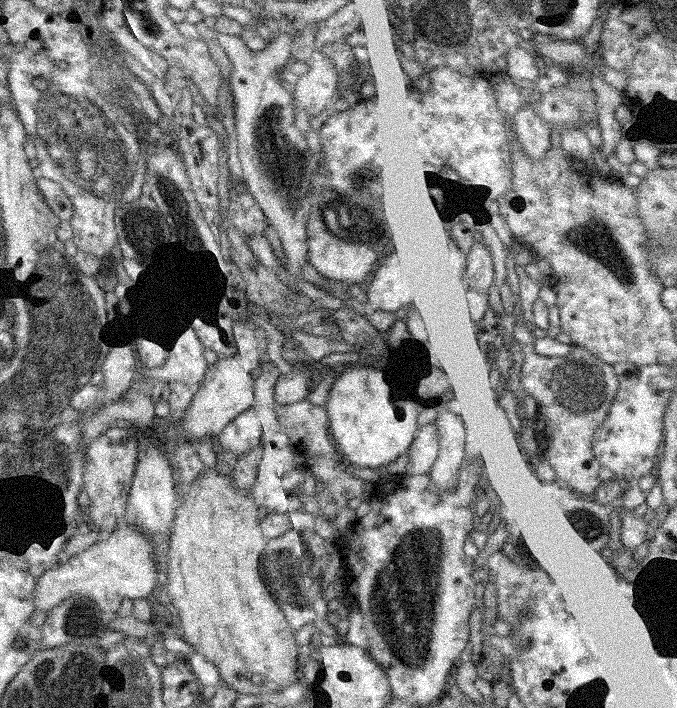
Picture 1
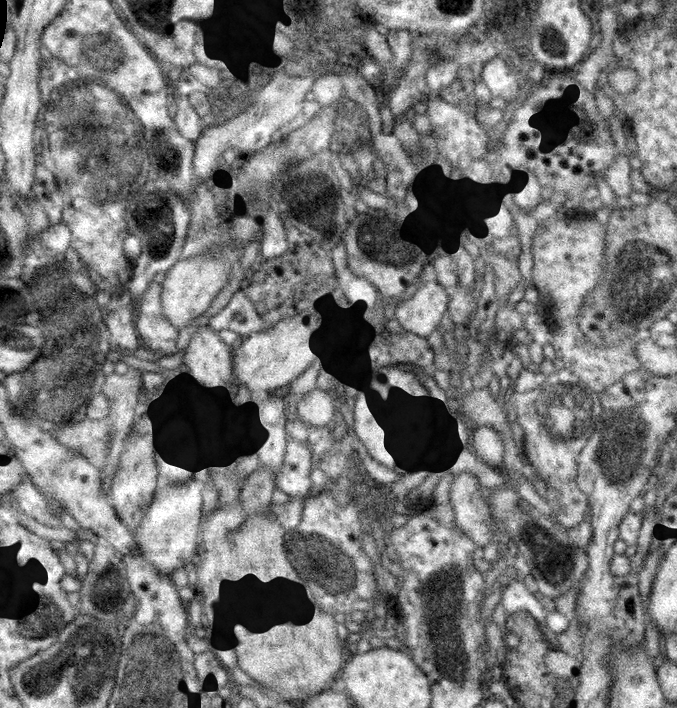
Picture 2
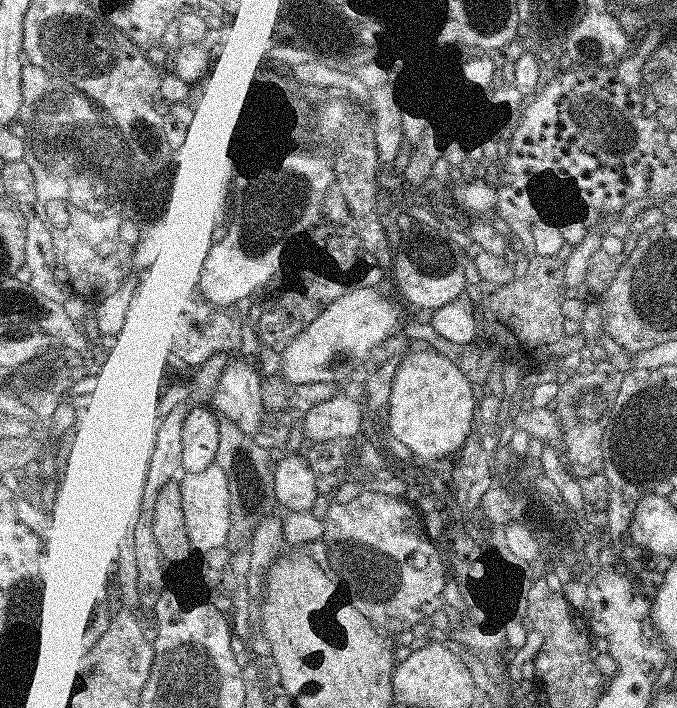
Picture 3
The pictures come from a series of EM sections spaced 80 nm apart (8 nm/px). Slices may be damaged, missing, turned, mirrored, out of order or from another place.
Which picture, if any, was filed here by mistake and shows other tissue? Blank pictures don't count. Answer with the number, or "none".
none

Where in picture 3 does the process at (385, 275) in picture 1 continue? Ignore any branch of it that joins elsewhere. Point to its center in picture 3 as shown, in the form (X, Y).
(456, 323)

